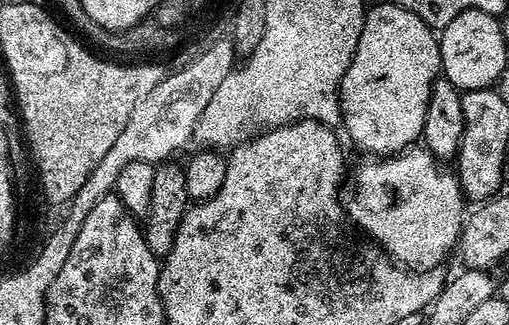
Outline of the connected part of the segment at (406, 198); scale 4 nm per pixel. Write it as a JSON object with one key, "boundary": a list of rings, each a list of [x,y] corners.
{"boundary":[[[412,145],[405,151],[399,152],[397,155],[392,155],[390,157],[375,157],[370,161],[371,163],[363,163],[359,167],[359,172],[355,175],[355,192],[351,195],[351,200],[346,200],[345,211],[346,214],[355,221],[356,225],[364,231],[366,238],[368,240],[374,241],[378,246],[382,247],[396,263],[400,265],[414,265],[419,269],[431,269],[436,265],[435,262],[438,261],[442,255],[447,255],[456,250],[457,244],[459,242],[459,232],[463,229],[463,224],[465,222],[465,210],[463,211],[463,203],[465,204],[465,196],[462,189],[459,187],[459,177],[454,170],[446,171],[444,164],[440,162],[438,158],[432,152],[428,151],[426,146],[423,145]]]}

